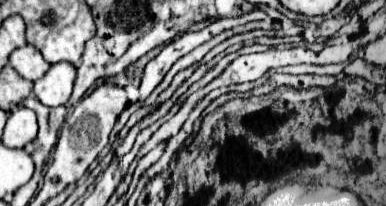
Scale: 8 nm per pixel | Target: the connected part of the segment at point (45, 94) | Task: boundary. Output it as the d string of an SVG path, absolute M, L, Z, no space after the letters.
M56 63L48 73L34 83L34 93L40 103L48 107L58 107L68 103L72 95L72 85L76 79L76 67L72 63Z

